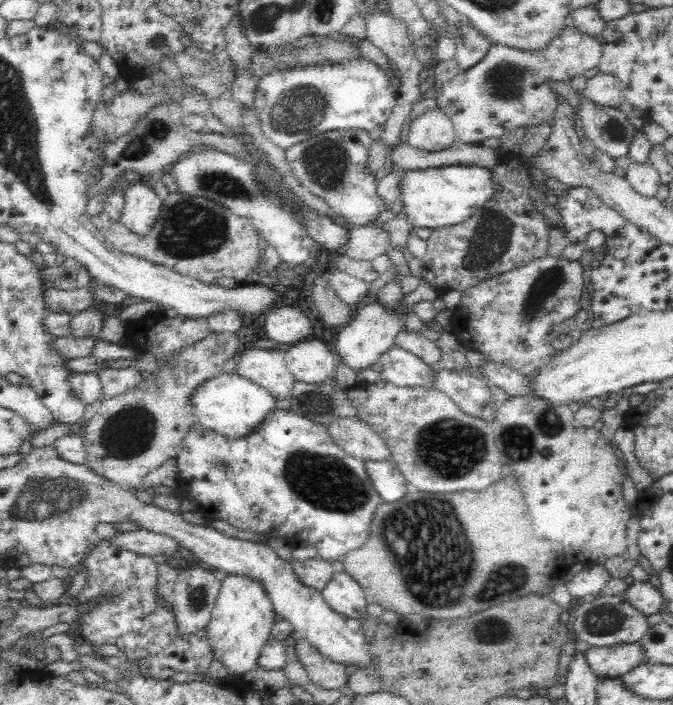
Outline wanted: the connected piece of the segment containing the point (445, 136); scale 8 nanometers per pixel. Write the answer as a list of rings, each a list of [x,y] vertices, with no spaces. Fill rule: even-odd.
[[[431,109],[410,123],[407,142],[415,149],[438,152],[456,141],[453,123],[440,109]]]

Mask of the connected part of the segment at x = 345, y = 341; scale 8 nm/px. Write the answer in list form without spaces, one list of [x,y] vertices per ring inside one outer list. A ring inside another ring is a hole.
[[[379,300],[372,301],[364,307],[359,308],[351,321],[342,327],[342,329],[339,329],[337,333],[337,356],[356,372],[362,370],[362,368],[374,367],[378,356],[381,356],[390,347],[395,346],[398,333],[405,328],[407,309],[404,300],[394,310],[390,310]]]

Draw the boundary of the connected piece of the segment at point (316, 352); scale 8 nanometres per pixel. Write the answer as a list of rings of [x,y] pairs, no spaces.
[[[312,340],[302,341],[300,344],[292,344],[290,348],[283,348],[284,362],[290,373],[294,375],[294,380],[306,384],[318,384],[327,381],[332,381],[335,373],[336,364],[334,363],[335,356],[330,352],[325,341]]]

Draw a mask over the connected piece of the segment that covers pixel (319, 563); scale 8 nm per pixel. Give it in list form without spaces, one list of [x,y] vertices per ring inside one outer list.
[[[319,556],[313,560],[294,559],[290,564],[300,583],[309,586],[320,593],[323,592],[323,588],[335,574],[332,564],[323,560],[323,558]]]

